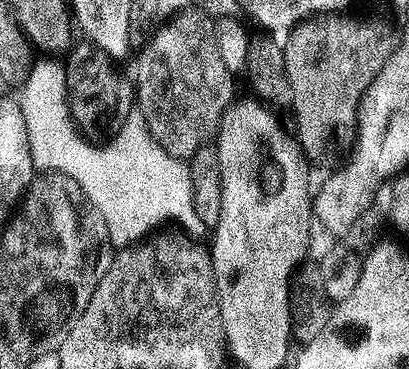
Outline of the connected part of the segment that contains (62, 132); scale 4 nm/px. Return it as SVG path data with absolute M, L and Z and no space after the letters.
M38 59L25 83L20 85L19 92L34 169L62 172L75 178L83 194L87 194L91 206L103 214L103 222L107 222L107 234L114 249L127 248L140 241L146 237L143 235L163 220L178 220L181 224L198 223L193 209L188 163L167 154L167 150L155 142L140 111L130 112L121 127L104 142L86 138L69 113L65 66L60 59Z

